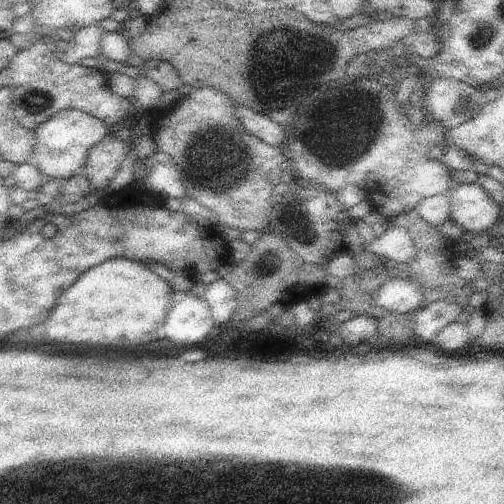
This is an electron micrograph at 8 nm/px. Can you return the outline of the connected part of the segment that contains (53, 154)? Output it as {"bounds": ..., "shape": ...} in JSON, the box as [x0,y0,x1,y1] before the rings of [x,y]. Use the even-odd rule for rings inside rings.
{"bounds":[33,110,113,178],"shape":[[[59,110],[53,114],[47,122],[43,122],[37,130],[37,144],[33,150],[33,164],[51,178],[71,178],[71,176],[83,176],[85,174],[85,162],[89,156],[89,150],[99,144],[107,134],[113,130],[101,122],[99,118],[83,112],[83,110]]]}

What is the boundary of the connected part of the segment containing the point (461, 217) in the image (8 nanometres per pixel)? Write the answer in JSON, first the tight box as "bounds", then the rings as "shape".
{"bounds":[447,182,499,234],"shape":[[[477,182],[453,184],[447,196],[451,200],[451,222],[459,226],[463,234],[489,232],[499,216],[499,206]]]}

